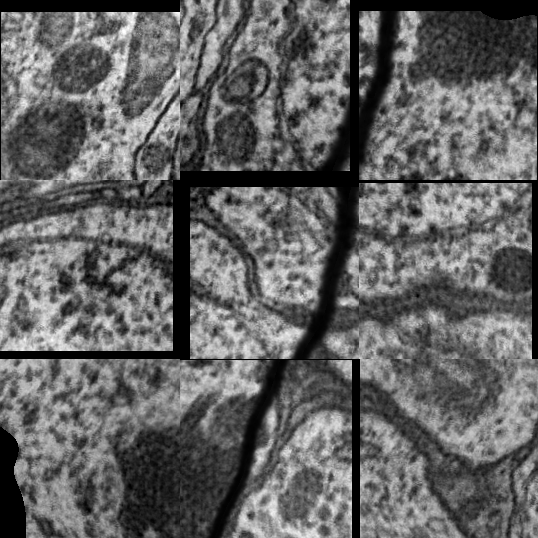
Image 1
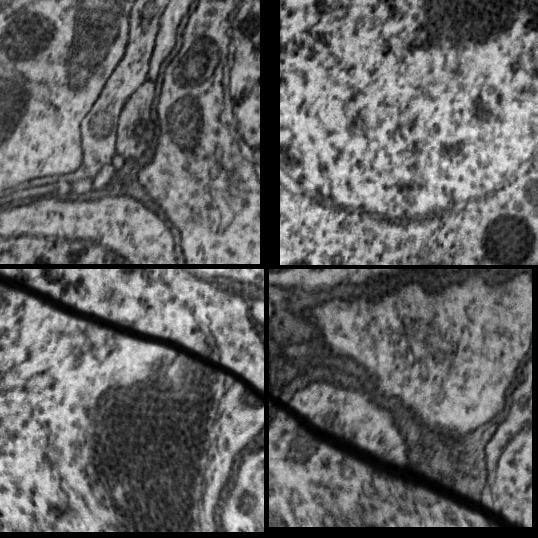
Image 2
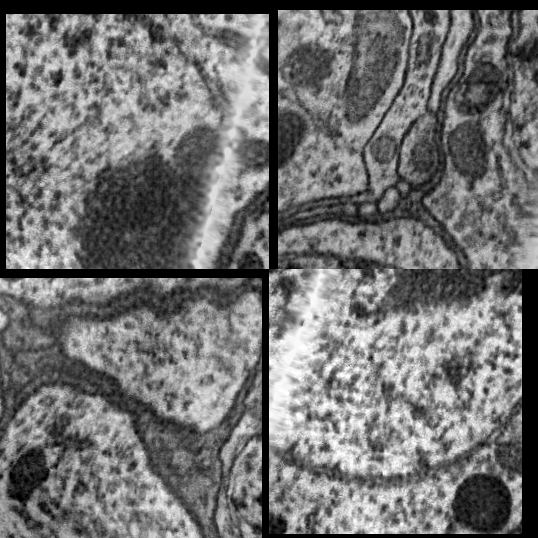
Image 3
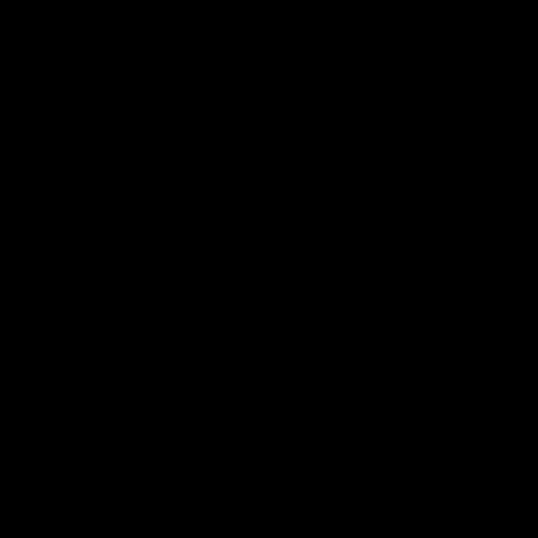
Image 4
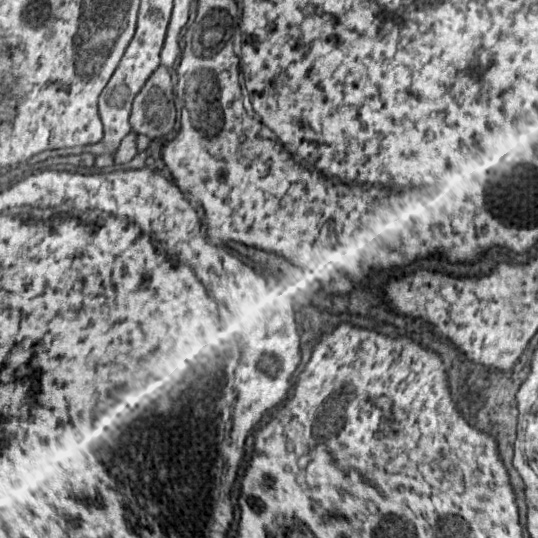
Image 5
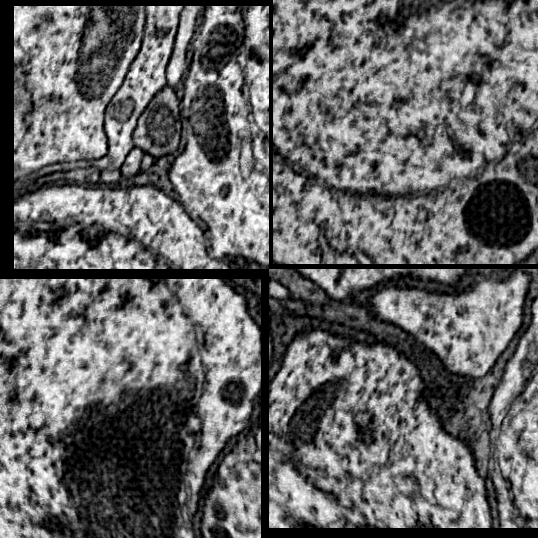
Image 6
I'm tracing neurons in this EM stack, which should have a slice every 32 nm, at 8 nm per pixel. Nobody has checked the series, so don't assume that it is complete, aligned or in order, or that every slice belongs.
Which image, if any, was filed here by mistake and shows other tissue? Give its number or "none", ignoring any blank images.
none

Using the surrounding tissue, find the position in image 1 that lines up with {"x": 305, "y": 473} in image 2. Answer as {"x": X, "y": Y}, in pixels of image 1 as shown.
{"x": 302, "y": 525}

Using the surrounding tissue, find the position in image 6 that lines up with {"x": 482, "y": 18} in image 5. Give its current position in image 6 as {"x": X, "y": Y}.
{"x": 477, "y": 25}

